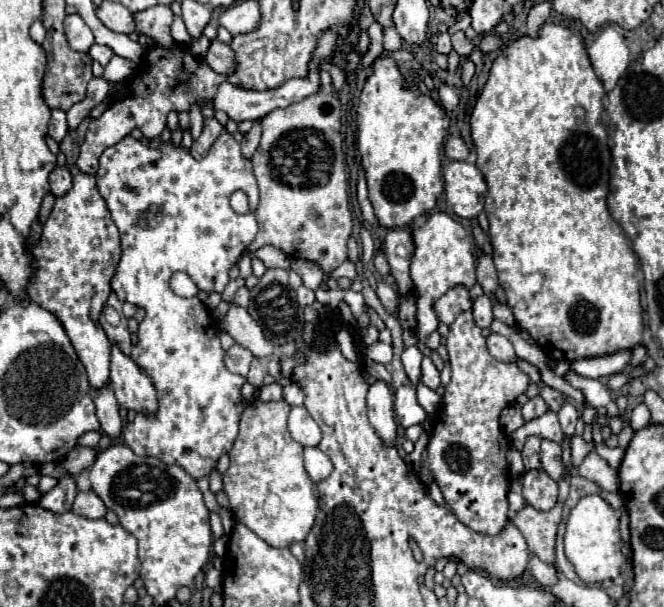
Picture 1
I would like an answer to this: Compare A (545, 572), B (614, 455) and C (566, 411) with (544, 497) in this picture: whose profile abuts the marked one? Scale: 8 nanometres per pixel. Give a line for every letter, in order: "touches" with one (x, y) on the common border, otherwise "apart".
A: apart
B: apart
C: apart

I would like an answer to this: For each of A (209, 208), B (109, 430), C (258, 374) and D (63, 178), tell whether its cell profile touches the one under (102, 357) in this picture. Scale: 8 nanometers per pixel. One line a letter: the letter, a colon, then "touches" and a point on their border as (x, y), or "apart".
A: touches (114, 225)
B: touches (101, 388)
C: apart
D: touches (71, 183)

